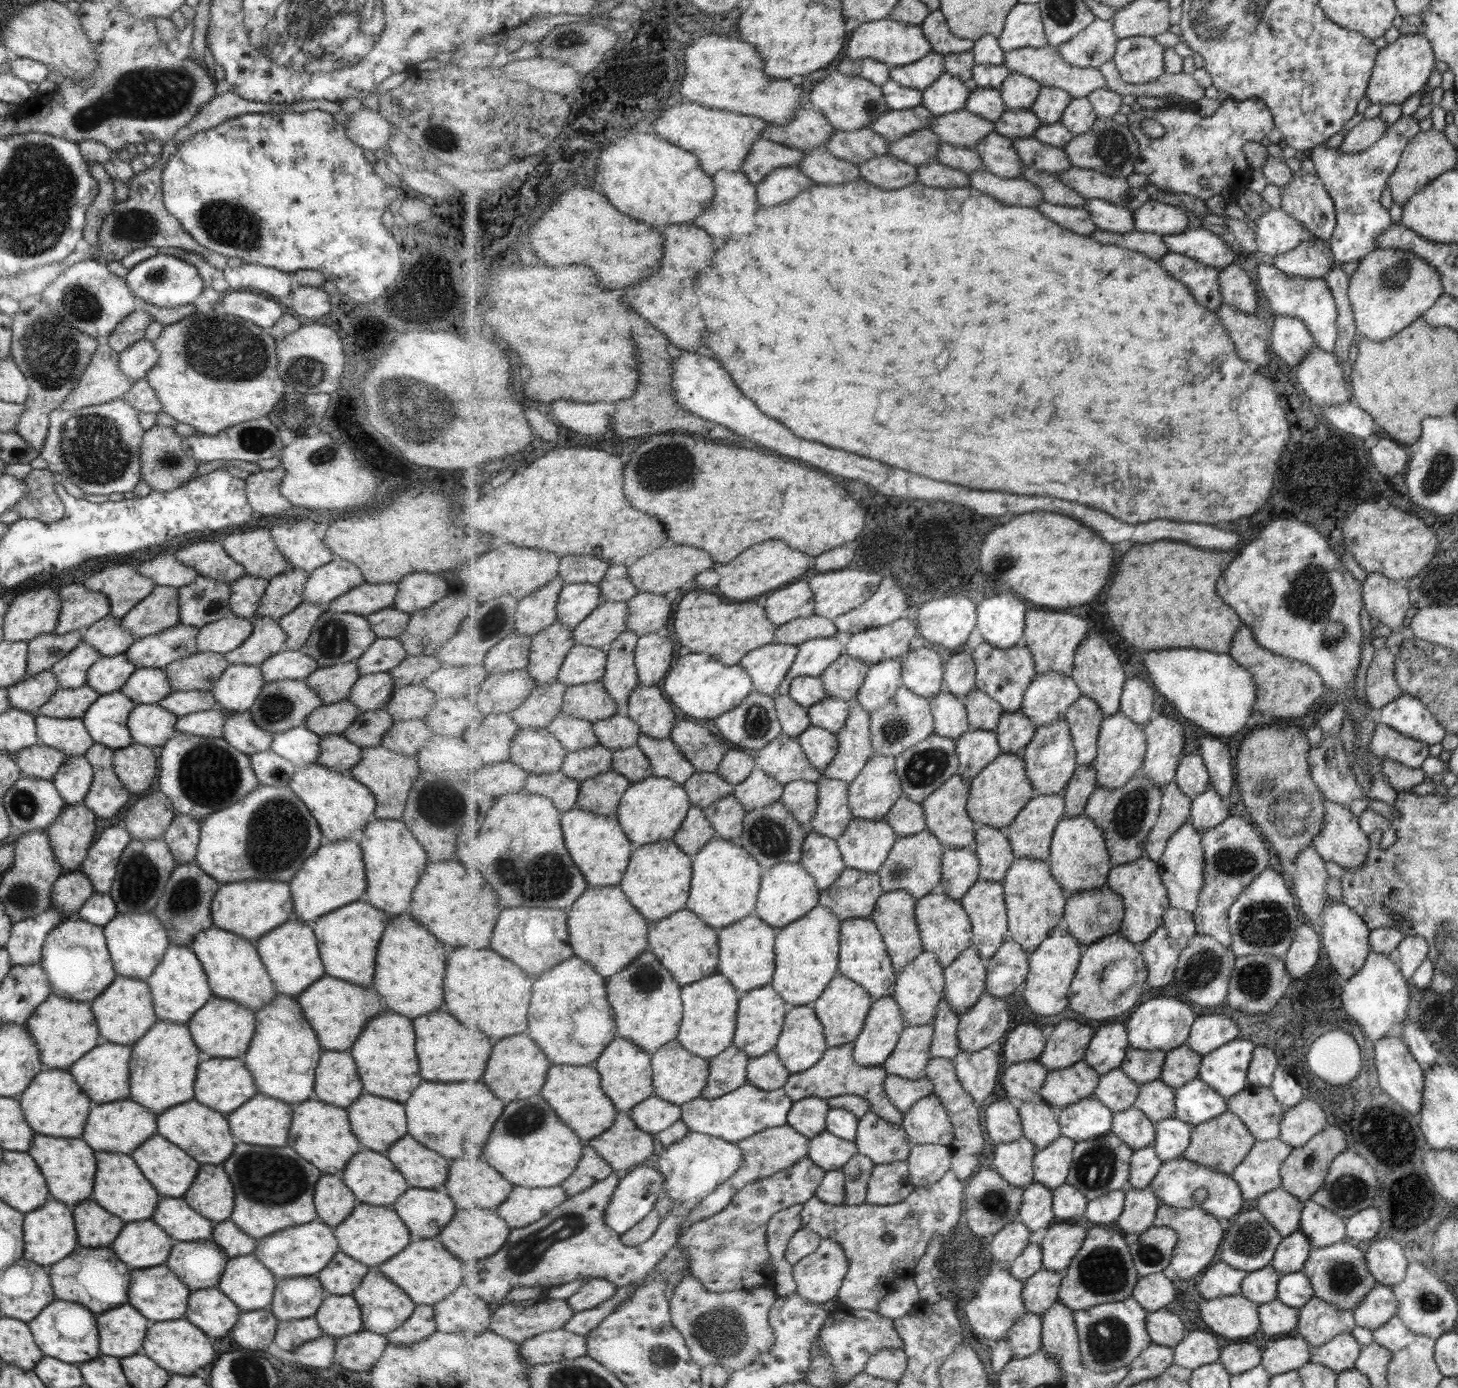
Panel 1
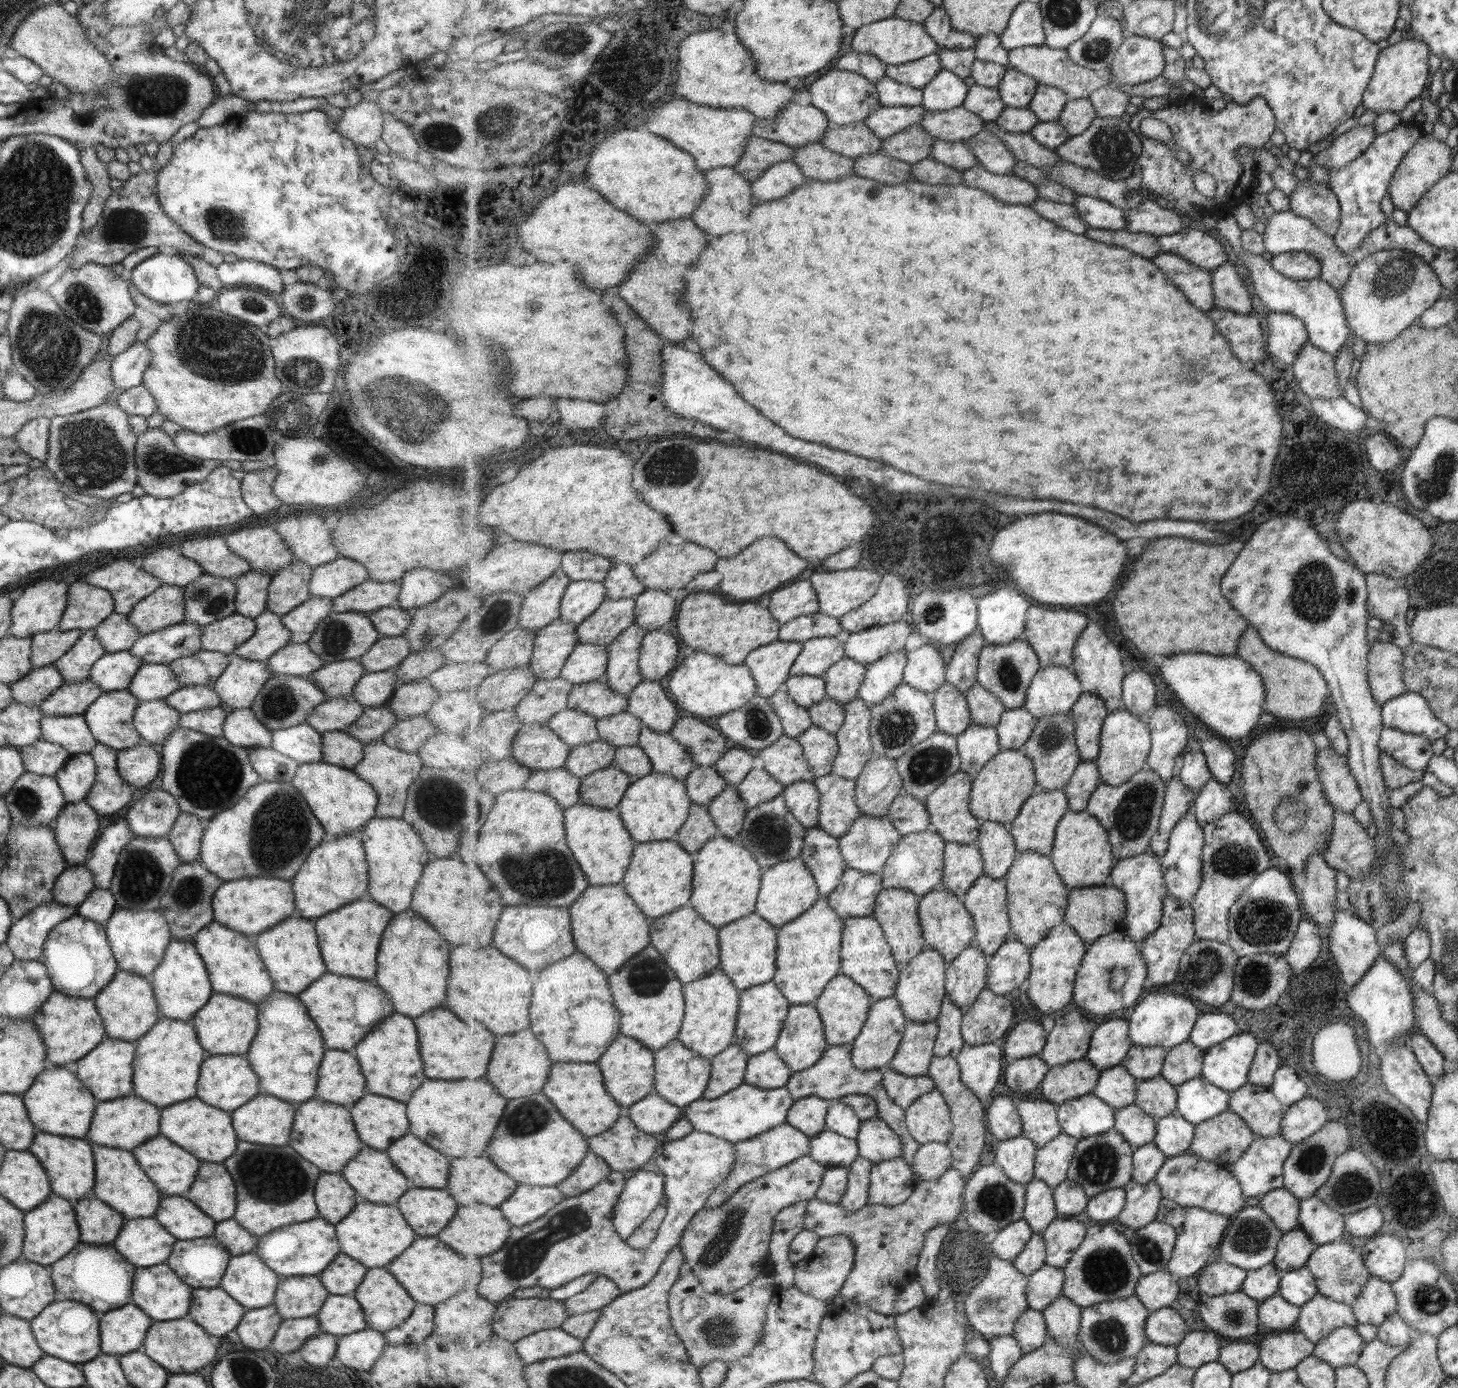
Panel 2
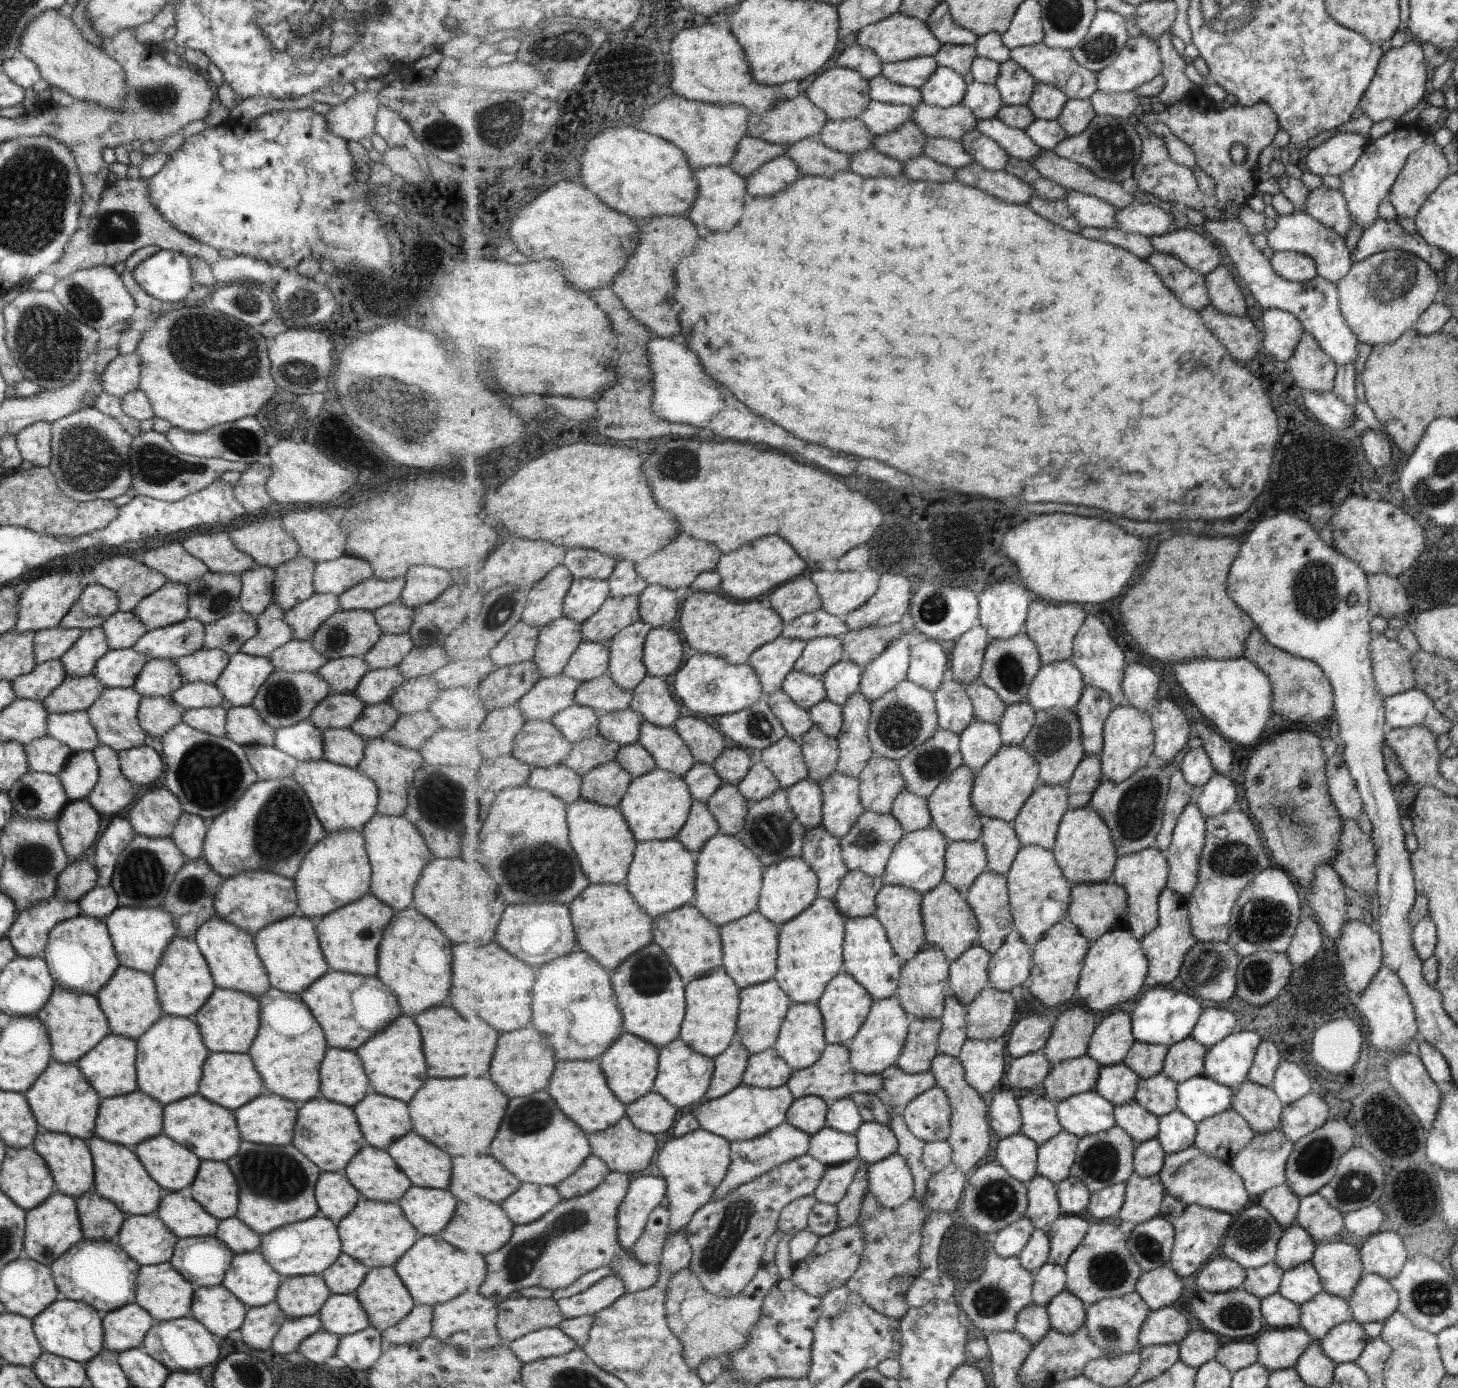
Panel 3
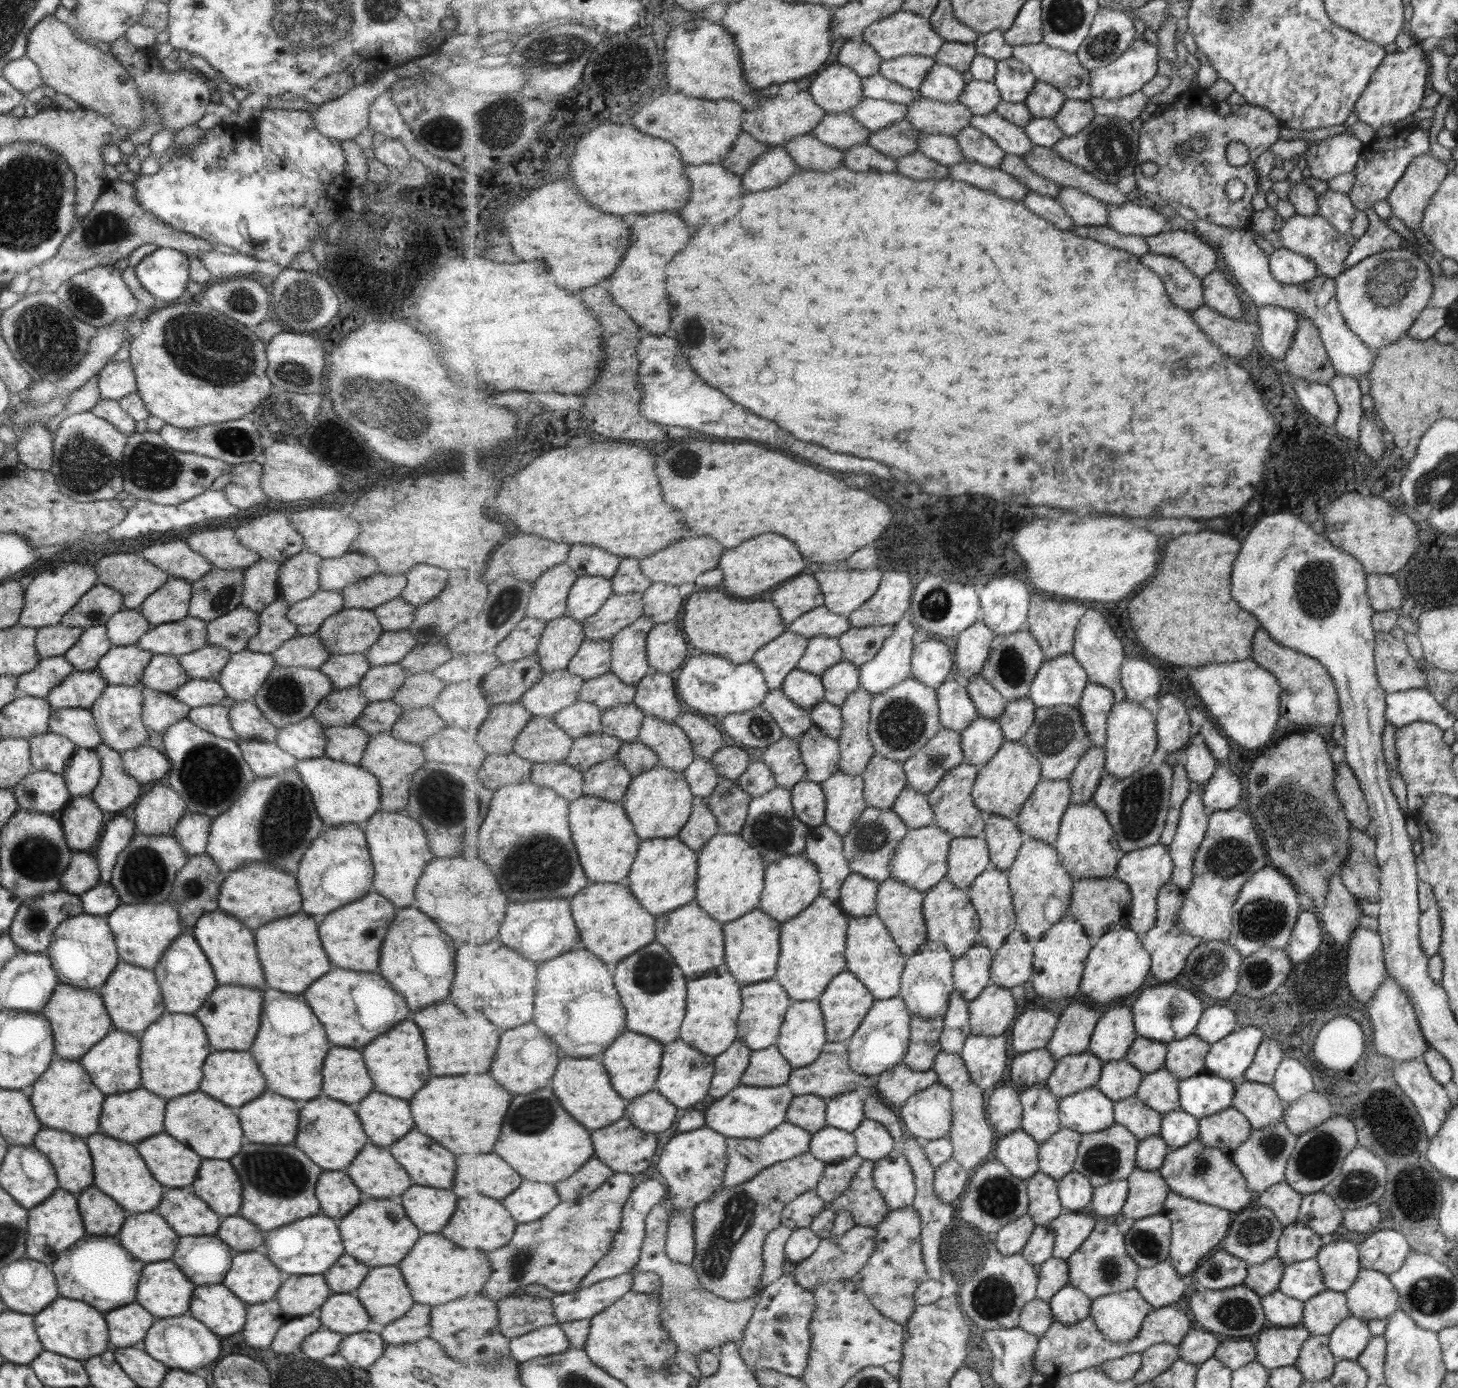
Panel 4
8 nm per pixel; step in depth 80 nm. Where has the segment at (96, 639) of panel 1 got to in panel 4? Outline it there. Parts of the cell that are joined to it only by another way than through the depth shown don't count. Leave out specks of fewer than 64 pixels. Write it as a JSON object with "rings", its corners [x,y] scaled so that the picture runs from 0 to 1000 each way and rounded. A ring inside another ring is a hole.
{"rings":[[[84,439],[79,441],[72,448],[73,457],[76,465],[93,465],[97,457],[102,454],[102,450],[95,439]]]}

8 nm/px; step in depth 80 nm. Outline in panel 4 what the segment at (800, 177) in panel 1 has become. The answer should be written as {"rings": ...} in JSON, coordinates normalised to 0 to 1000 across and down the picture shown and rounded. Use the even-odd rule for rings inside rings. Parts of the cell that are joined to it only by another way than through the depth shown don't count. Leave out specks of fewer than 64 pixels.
{"rings":[[[530,104],[510,127],[510,135],[514,138],[522,138],[533,135],[546,125],[548,120],[538,104]]]}

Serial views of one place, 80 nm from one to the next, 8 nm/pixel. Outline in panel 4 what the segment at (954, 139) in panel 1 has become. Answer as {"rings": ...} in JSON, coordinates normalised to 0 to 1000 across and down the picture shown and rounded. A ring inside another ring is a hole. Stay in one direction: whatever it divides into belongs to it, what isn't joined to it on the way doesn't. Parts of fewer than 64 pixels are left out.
{"rings":[[[630,71],[623,75],[622,86],[630,94],[655,99],[667,88],[667,79],[657,73]]]}

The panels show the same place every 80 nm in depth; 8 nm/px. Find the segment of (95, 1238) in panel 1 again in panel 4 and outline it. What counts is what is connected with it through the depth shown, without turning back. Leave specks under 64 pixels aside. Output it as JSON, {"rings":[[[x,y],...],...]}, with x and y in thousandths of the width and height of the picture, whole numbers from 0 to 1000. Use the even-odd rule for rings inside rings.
{"rings":[[[63,853],[56,858],[52,863],[54,876],[56,878],[58,889],[65,890],[81,890],[87,873],[80,869],[76,863],[72,863]]]}

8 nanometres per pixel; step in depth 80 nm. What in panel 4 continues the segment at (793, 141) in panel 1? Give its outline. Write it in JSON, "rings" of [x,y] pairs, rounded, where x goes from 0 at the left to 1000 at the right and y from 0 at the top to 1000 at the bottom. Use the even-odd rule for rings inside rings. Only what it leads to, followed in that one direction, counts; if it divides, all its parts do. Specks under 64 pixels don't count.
{"rings":[[[550,63],[543,71],[536,71],[536,68],[529,71],[523,70],[519,79],[510,80],[509,91],[510,95],[513,95],[516,99],[528,105],[538,104],[547,98],[557,97],[562,88],[565,86],[567,81],[567,79],[560,75],[555,64]]]}

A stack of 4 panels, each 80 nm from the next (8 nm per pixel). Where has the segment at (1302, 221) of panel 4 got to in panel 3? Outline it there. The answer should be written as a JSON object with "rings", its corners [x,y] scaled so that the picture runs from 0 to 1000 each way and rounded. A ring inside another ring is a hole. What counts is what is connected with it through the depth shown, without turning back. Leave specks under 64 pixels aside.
{"rings":[[[888,151],[882,155],[876,155],[874,163],[868,170],[868,177],[873,181],[888,181],[896,184],[903,190],[903,199],[909,200],[914,205],[921,200],[926,193],[925,180],[922,178],[922,171],[914,167],[912,164],[907,163],[897,154]]]}

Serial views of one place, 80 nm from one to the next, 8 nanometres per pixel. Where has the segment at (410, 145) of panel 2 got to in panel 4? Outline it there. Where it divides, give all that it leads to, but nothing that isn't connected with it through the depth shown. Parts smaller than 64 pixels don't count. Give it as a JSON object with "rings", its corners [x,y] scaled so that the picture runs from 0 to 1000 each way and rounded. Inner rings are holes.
{"rings":[[[266,66],[262,66],[255,71],[252,78],[252,90],[254,94],[263,97],[265,101],[272,101],[279,91],[272,78],[267,73]]]}

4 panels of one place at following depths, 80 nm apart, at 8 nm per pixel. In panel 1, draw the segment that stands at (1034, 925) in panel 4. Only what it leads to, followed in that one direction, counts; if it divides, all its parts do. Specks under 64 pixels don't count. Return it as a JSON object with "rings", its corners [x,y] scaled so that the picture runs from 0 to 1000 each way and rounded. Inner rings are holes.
{"rings":[[[699,618],[688,635],[689,648],[691,651],[693,677],[700,679],[706,688],[719,676],[721,670],[730,662],[733,643],[725,636],[719,620],[713,618]]]}

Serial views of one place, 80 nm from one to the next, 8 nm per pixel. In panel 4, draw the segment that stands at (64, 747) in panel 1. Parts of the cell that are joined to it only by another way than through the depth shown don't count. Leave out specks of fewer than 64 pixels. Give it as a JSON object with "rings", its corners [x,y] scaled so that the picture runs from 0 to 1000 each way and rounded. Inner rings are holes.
{"rings":[[[42,510],[35,512],[33,527],[46,532],[52,540],[64,540],[69,535],[62,511]]]}

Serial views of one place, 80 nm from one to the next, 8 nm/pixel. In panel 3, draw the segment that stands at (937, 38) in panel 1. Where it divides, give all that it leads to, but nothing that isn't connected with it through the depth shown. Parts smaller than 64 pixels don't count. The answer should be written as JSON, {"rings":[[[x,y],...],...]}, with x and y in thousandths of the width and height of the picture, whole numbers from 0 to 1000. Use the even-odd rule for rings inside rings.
{"rings":[[[649,1],[645,2],[635,16],[647,32],[669,32],[671,27],[667,22],[663,22],[654,15]]]}

